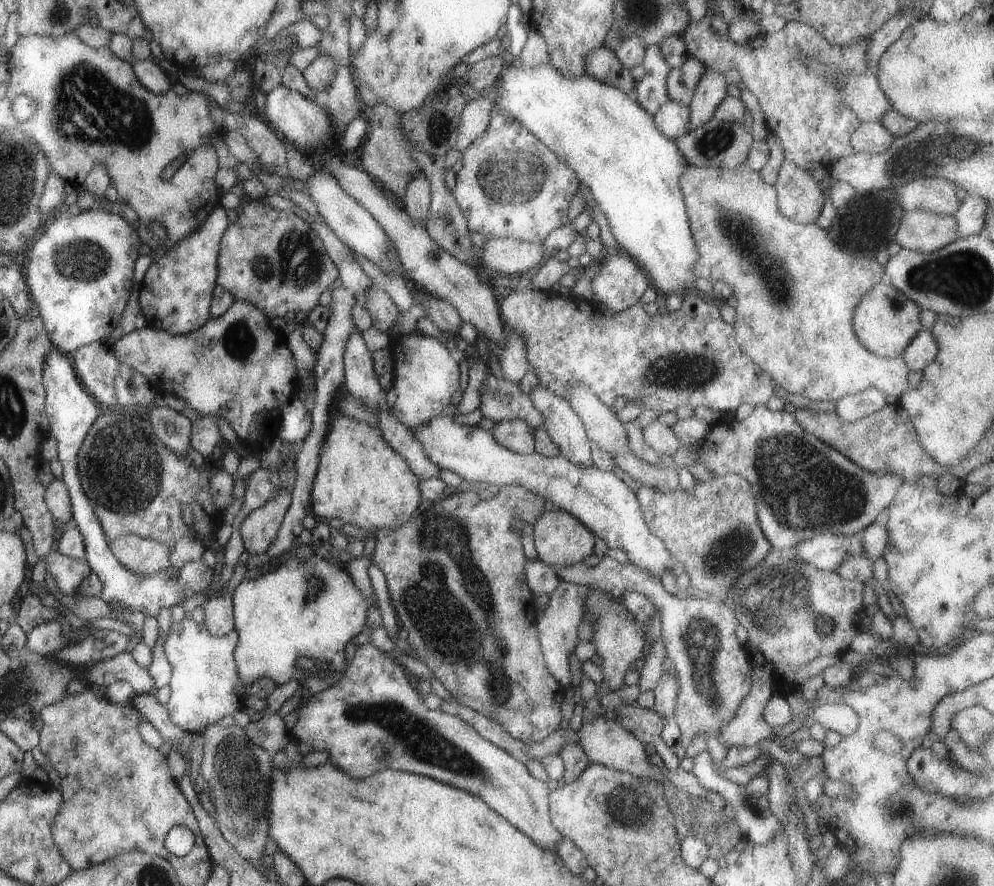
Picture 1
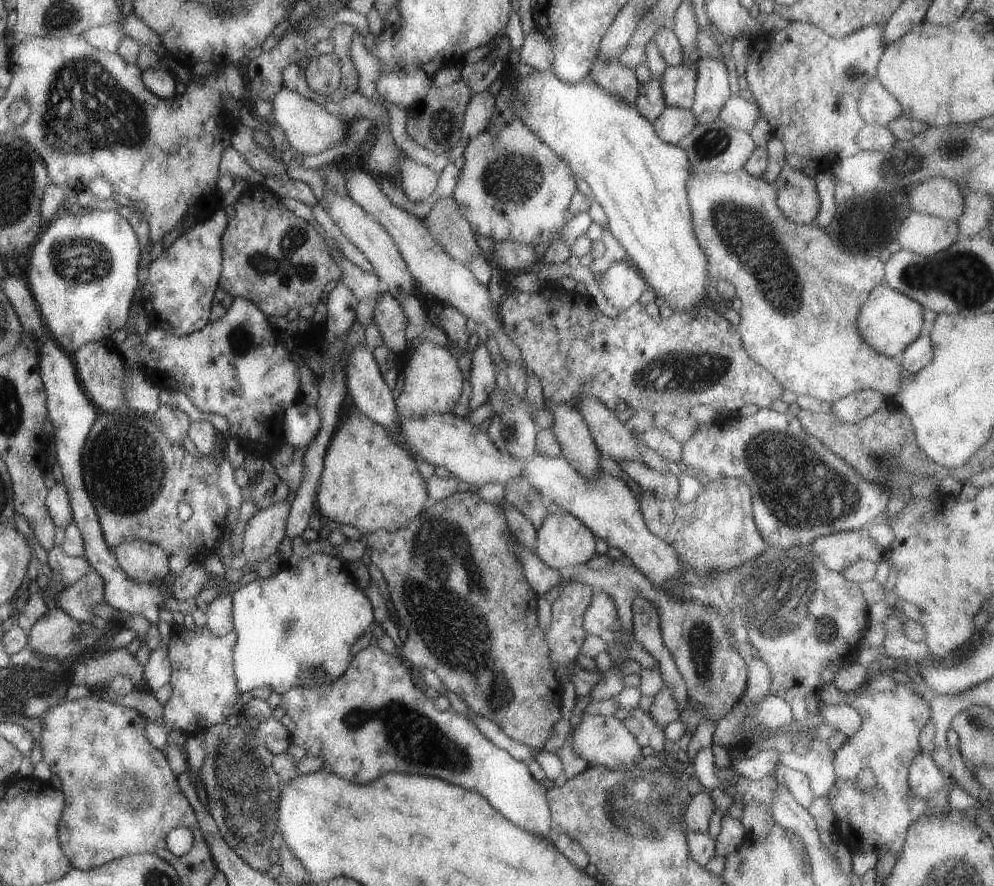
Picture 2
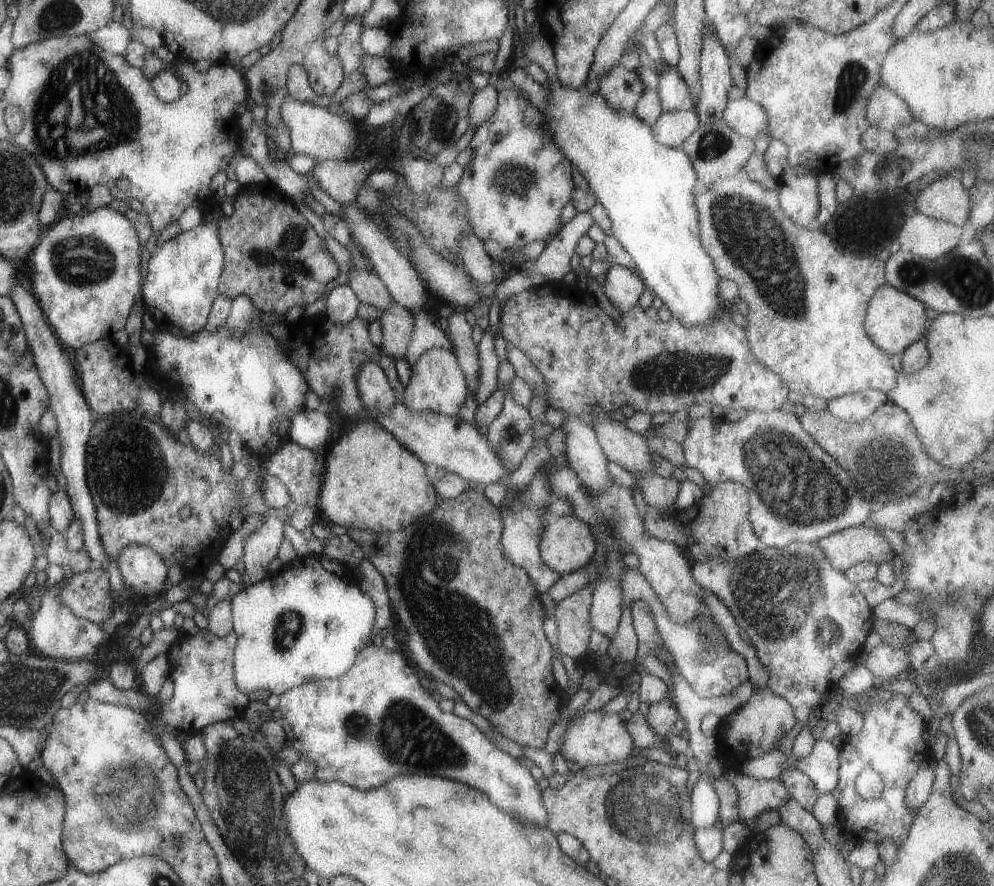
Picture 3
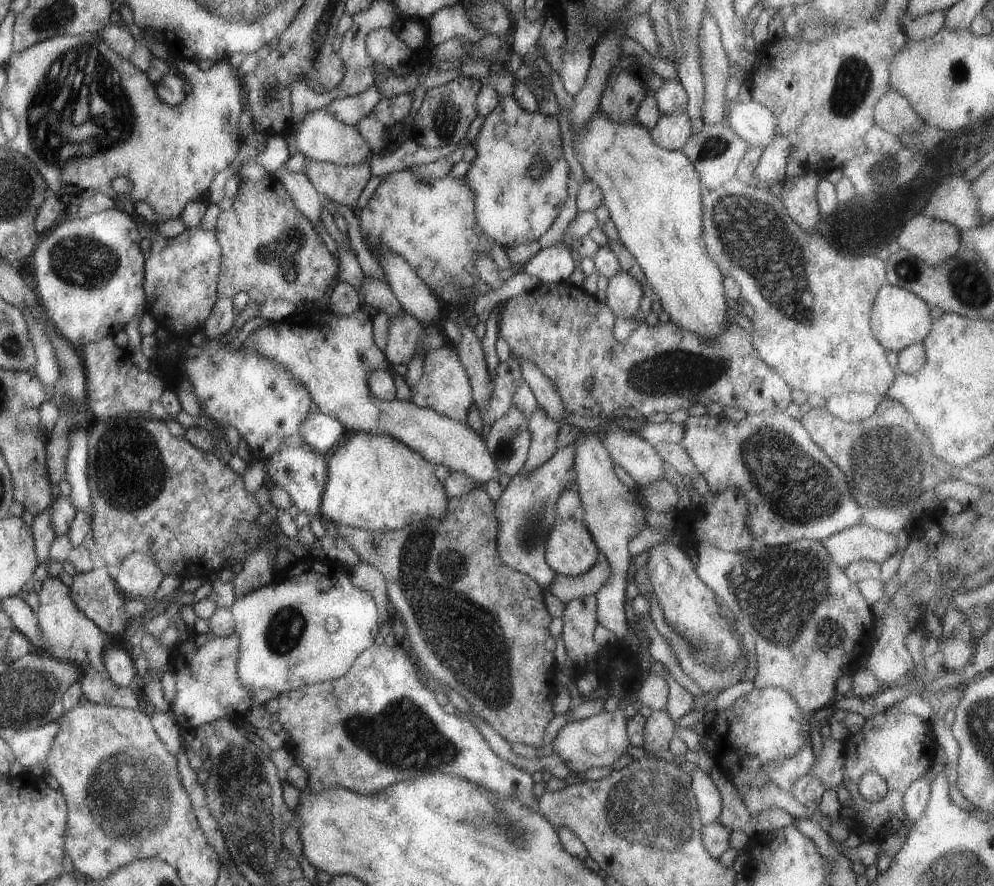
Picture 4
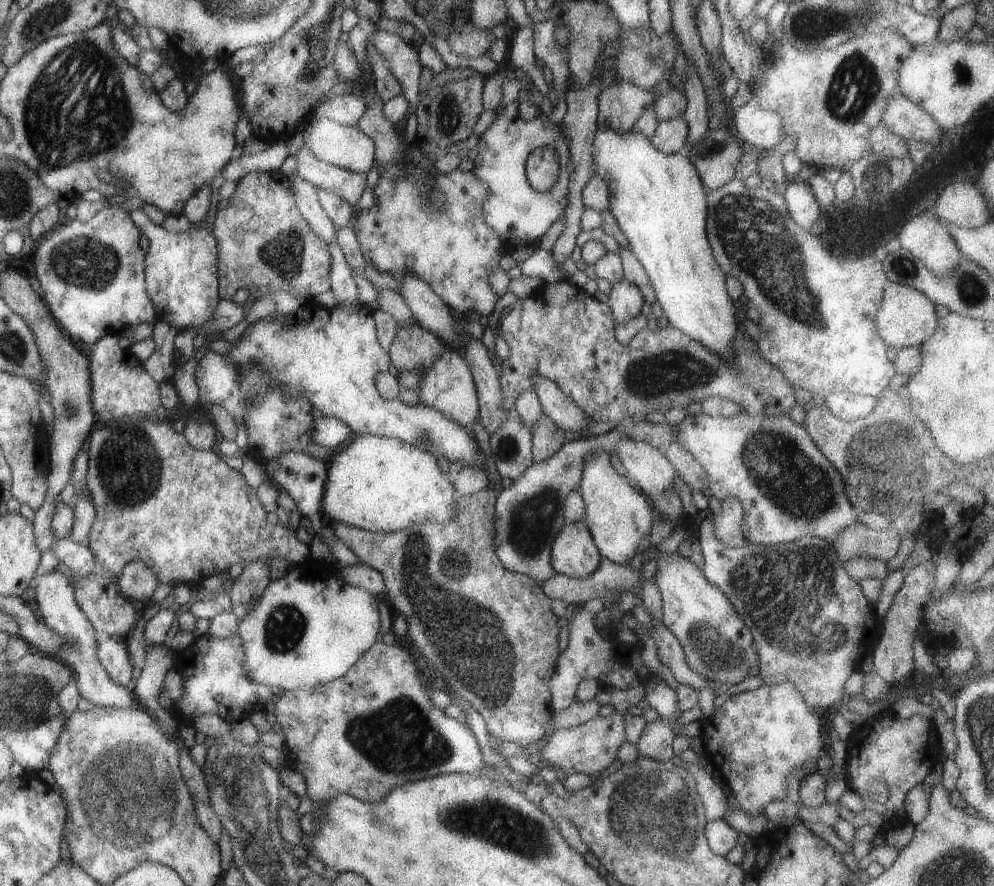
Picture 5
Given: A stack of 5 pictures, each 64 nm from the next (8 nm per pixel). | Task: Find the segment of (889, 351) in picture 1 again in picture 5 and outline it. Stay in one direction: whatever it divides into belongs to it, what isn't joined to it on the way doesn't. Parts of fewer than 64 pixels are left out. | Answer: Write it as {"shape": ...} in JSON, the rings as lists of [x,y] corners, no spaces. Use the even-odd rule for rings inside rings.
{"shape":[[[890,283],[883,290],[881,296],[881,306],[877,308],[877,314],[873,319],[877,336],[885,342],[887,347],[901,349],[903,347],[920,346],[925,342],[937,326],[935,316],[935,304],[917,290],[904,286],[903,284]]]}

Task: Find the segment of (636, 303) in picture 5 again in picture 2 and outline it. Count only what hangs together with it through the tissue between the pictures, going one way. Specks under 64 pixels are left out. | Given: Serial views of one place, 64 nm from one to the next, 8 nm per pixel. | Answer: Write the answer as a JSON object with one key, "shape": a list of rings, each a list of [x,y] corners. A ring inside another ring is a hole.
{"shape":[[[613,262],[597,277],[597,286],[603,298],[617,311],[637,303],[647,289],[644,278],[631,262]]]}

